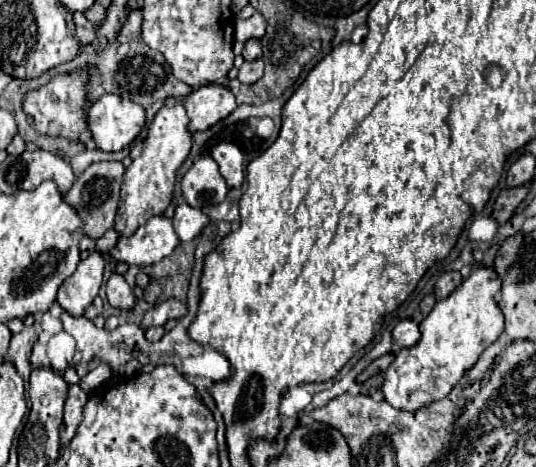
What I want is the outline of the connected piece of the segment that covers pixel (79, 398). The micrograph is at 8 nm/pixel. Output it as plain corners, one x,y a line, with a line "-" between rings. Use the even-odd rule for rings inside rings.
80,383
70,385
66,407
64,407
64,427
60,429
60,445
62,447
66,447
72,441
72,437
82,421
82,409
84,409
86,401
88,401
88,395
82,391

